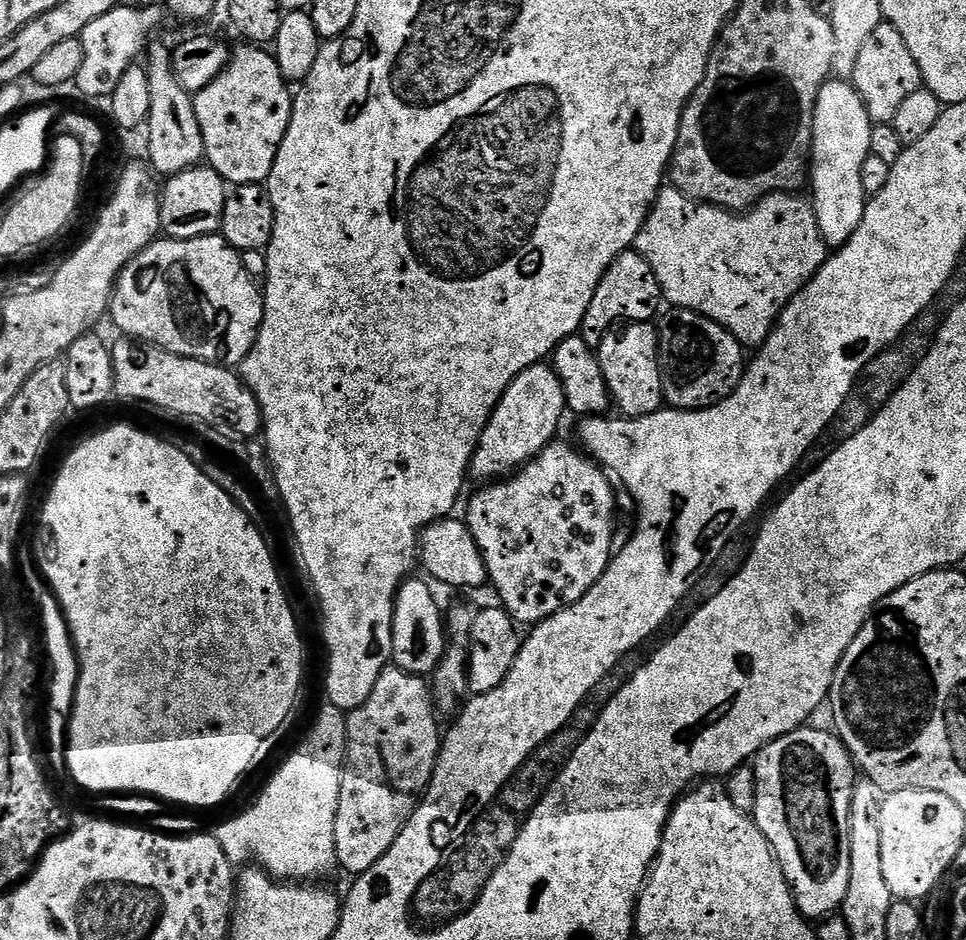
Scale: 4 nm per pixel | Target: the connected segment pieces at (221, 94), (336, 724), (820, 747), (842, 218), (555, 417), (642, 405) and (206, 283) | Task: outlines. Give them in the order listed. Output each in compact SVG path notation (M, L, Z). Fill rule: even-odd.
M255 44L241 45L231 53L227 70L194 96L207 167L218 170L232 186L267 181L270 170L274 170L274 158L278 158L278 146L282 146L290 126L294 99L275 55Z
M325 703L314 719L320 723L312 739L304 744L300 755L284 767L271 788L265 792L259 802L245 807L241 816L228 820L214 832L222 846L226 858L234 866L248 866L255 861L269 876L281 882L312 882L315 876L324 876L331 868L337 867L336 847L334 846L334 822L340 805L340 776L344 769L344 757L347 750L347 719L343 708L335 708Z
M812 727L796 728L756 753L758 802L754 819L782 866L800 915L809 922L820 922L843 909L846 890L850 890L850 802L858 769L839 736Z
M829 78L820 88L820 93L814 106L812 119L812 150L810 153L810 184L812 180L812 196L810 203L818 218L818 230L822 234L829 249L841 248L858 230L864 217L866 197L862 190L862 162L872 155L870 150L870 134L873 122L862 98L856 93L851 83L844 78Z
M541 362L522 370L522 374L510 382L482 434L472 459L471 479L496 482L529 464L557 439L556 431L563 416L566 416L566 405L562 382L551 363Z
M655 323L629 324L617 326L602 338L598 349L600 365L608 394L613 405L620 407L619 415L624 418L654 414L665 407L664 387L660 373L660 333Z
M219 234L189 240L153 240L149 248L142 249L121 270L110 305L110 320L112 316L117 330L125 337L155 344L179 356L225 366L239 366L247 361L262 326L263 313L264 297L257 281L250 278L243 255Z

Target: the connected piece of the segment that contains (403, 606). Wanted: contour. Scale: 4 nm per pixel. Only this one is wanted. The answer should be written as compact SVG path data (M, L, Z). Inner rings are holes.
M416 579L405 580L396 590L396 609L392 619L391 663L410 674L428 678L444 657L446 616L443 611L440 613L440 608L436 605L436 596L432 593L433 585L427 579Z

